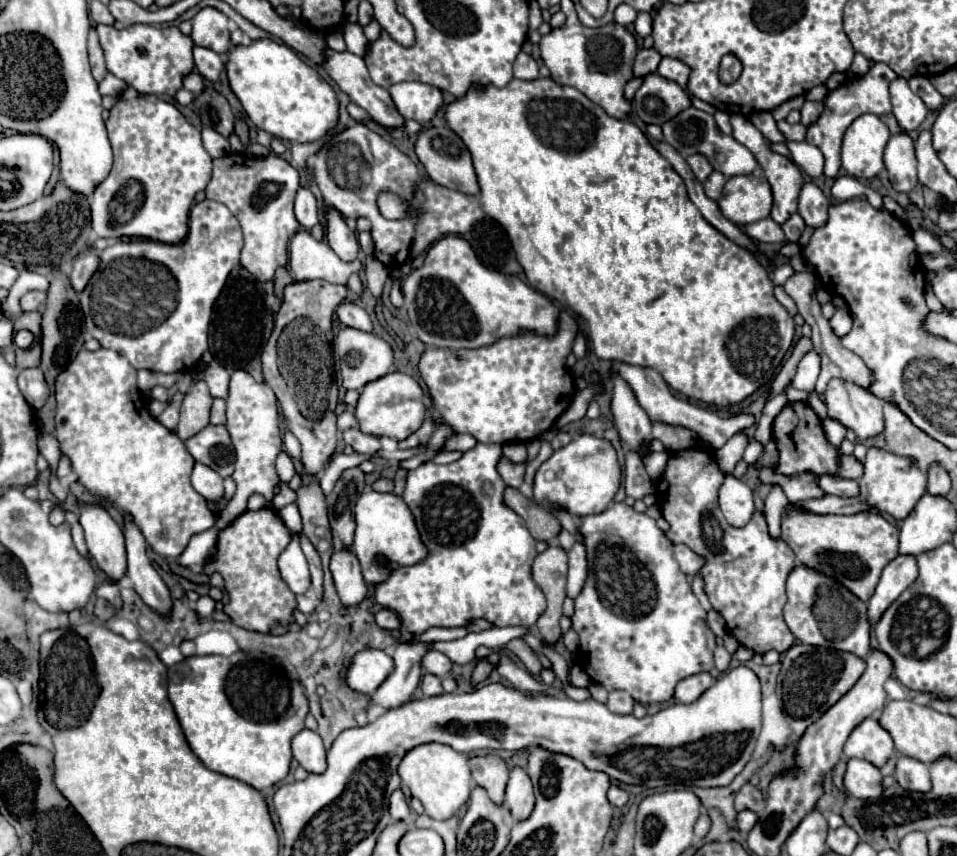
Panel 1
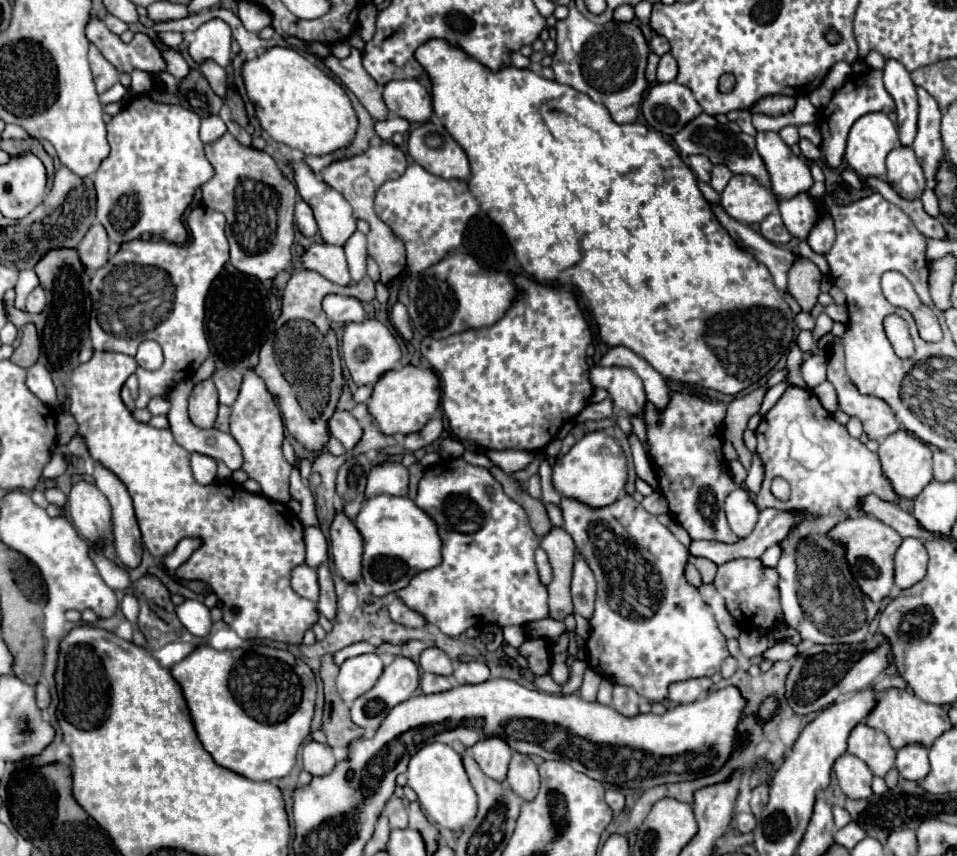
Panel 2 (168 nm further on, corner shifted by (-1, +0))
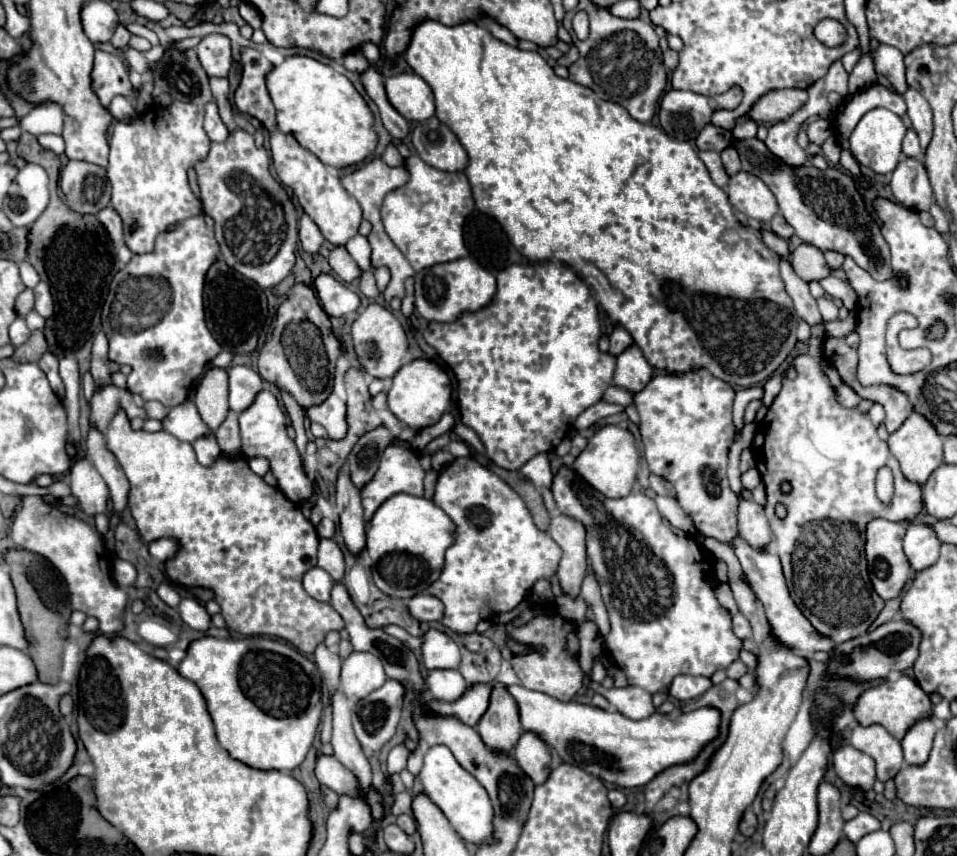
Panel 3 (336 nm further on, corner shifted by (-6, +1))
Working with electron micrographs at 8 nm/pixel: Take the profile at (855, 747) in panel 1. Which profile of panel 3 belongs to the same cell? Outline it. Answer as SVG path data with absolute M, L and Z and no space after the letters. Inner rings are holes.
M856 725L850 745L876 761L876 777L880 781L892 779L904 763L900 741L896 741L882 725Z

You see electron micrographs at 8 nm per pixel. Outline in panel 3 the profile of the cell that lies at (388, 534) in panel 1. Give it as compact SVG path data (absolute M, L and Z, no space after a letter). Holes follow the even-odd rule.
M398 493L384 501L374 513L366 531L366 549L372 559L372 579L376 587L400 599L424 593L444 569L444 553L454 543L456 523L434 501Z

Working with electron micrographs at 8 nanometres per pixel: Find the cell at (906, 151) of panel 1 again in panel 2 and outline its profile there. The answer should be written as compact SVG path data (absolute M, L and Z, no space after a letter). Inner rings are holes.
M897 146L889 152L887 156L887 182L897 190L897 194L901 194L903 198L919 198L923 188L925 188L925 176L923 170L913 154L913 150L909 146ZM905 174L911 174L917 180L917 190L915 192L905 192L901 190L899 182Z

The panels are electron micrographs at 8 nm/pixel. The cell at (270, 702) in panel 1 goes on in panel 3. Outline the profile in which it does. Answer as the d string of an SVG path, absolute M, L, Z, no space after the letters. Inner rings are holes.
M206 635L190 643L188 653L178 667L178 673L194 681L202 691L208 703L208 711L212 715L220 745L234 759L262 771L266 769L292 771L294 767L298 767L304 761L314 741L320 713L322 713L322 701L320 701L322 679L316 665L286 645L288 643L274 641L268 637L218 639L218 637Z

